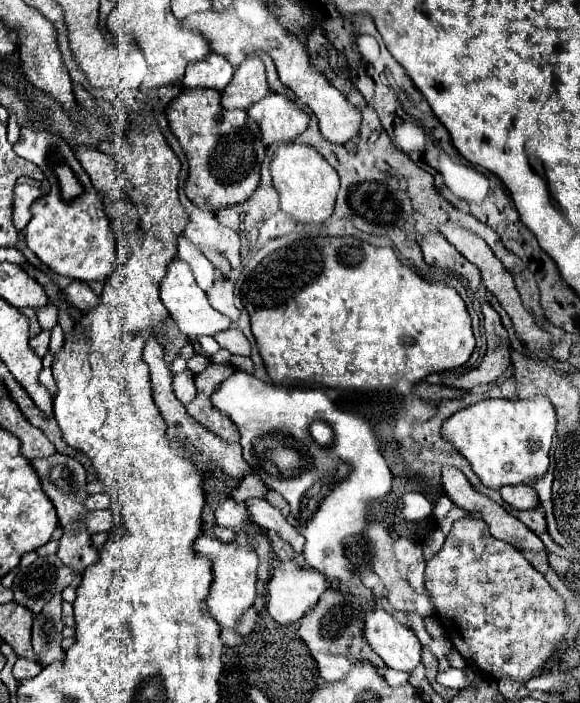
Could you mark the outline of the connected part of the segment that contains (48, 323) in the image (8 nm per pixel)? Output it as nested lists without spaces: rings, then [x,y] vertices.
[[[49,302],[41,308],[35,308],[35,310],[37,310],[37,320],[43,330],[51,330],[57,324],[57,306],[53,302]]]

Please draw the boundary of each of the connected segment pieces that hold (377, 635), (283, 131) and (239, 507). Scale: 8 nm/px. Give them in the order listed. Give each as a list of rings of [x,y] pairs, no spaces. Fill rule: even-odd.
[[[371,606],[363,618],[365,638],[389,668],[411,672],[421,662],[421,644],[409,626]]]
[[[269,92],[263,100],[255,102],[247,110],[247,116],[259,124],[265,146],[291,142],[309,126],[309,116],[295,104],[295,100],[277,92]]]
[[[225,498],[215,510],[215,518],[217,518],[219,526],[239,532],[247,524],[247,508],[245,508],[245,504],[235,502],[233,498]]]

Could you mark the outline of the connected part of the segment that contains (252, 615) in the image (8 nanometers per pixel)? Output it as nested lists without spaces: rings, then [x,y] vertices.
[[[249,608],[249,610],[239,618],[239,622],[237,622],[237,626],[235,626],[235,632],[241,634],[241,636],[247,636],[247,634],[255,628],[255,624],[257,624],[257,612],[255,612],[255,608]]]

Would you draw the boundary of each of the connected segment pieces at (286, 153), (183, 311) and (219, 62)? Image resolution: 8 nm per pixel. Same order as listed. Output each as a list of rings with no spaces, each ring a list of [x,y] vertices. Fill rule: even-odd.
[[[281,144],[271,160],[271,176],[273,186],[279,192],[283,212],[305,224],[323,224],[331,218],[339,192],[339,176],[313,146]]]
[[[175,258],[171,264],[169,264],[169,272],[167,276],[163,278],[163,294],[161,294],[161,300],[165,304],[165,308],[169,310],[171,318],[177,322],[179,330],[183,334],[187,334],[189,338],[191,336],[213,336],[217,332],[223,332],[227,328],[231,328],[231,320],[223,314],[219,314],[213,306],[209,306],[207,302],[207,296],[205,292],[197,286],[195,278],[193,278],[193,272],[189,270],[189,266]]]
[[[209,52],[203,60],[191,62],[185,70],[183,86],[185,88],[213,88],[213,90],[223,90],[231,78],[233,78],[235,68],[215,52]]]

